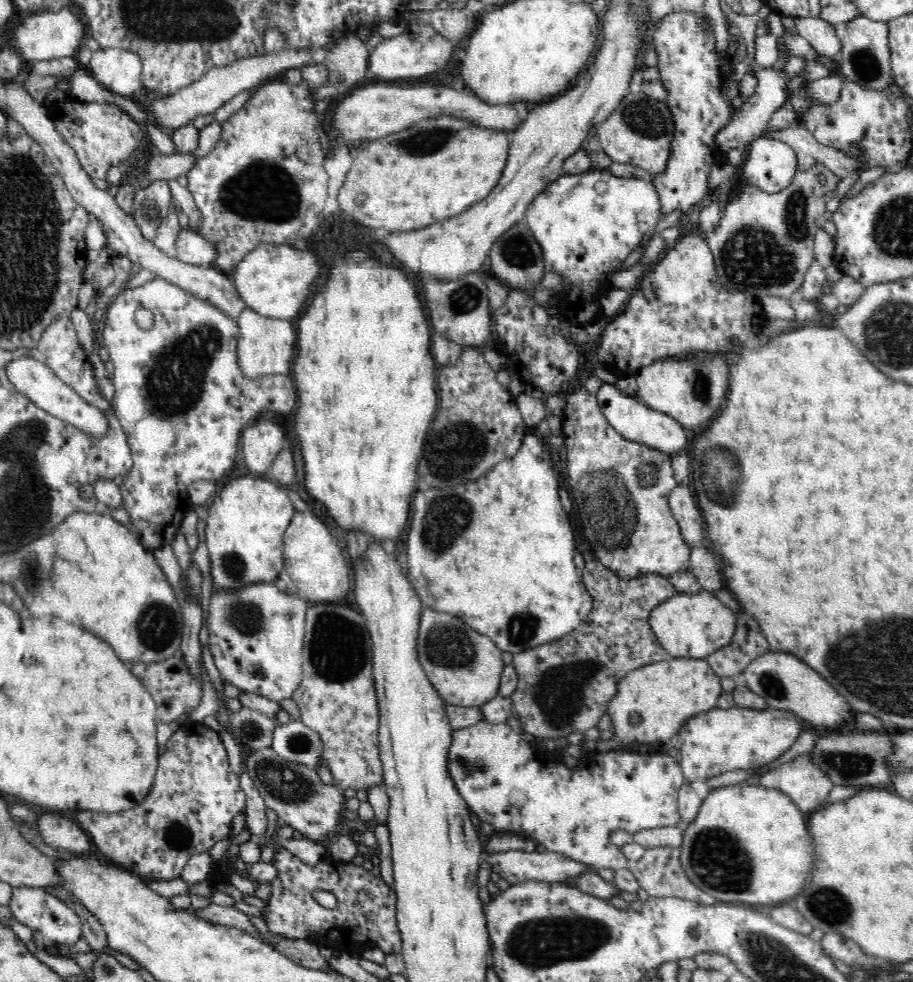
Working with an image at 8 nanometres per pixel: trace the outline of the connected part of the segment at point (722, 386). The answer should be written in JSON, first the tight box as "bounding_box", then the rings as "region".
{"bounding_box":[634,352,729,428],"region":[[[698,352],[662,358],[646,368],[640,368],[640,372],[634,376],[638,385],[634,396],[650,408],[671,416],[684,428],[696,428],[709,422],[722,408],[728,392],[729,368],[723,352]]]}

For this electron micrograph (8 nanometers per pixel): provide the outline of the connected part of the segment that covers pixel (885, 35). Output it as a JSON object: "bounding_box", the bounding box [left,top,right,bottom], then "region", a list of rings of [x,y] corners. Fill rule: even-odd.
{"bounding_box":[840,16,891,90],"region":[[[858,16],[840,27],[841,51],[840,75],[870,90],[890,88],[891,56],[889,47],[889,29],[884,22],[874,22]]]}

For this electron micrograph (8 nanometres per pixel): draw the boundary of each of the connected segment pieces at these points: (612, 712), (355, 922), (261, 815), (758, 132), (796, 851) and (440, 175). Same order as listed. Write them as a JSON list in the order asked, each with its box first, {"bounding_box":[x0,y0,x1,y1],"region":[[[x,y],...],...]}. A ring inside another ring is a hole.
[{"bounding_box":[599,658,722,751],"region":[[[670,658],[630,671],[616,686],[616,694],[608,703],[607,713],[614,728],[609,741],[599,741],[601,751],[623,750],[632,742],[665,743],[694,715],[716,707],[722,694],[720,677],[706,659]]]},{"bounding_box":[263,846,402,955],"region":[[[276,846],[274,848],[274,856],[273,859],[270,861],[272,865],[276,866],[276,869],[278,869],[278,876],[276,878],[272,878],[270,880],[270,886],[271,886],[271,896],[269,899],[269,905],[264,908],[263,912],[265,912],[265,921],[268,927],[268,930],[270,932],[273,932],[275,935],[281,935],[284,934],[288,939],[306,939],[307,934],[315,930],[317,931],[317,934],[321,936],[321,941],[319,943],[314,942],[314,944],[324,944],[340,953],[342,952],[358,952],[363,949],[367,948],[373,948],[378,947],[380,950],[382,950],[386,955],[390,953],[400,953],[402,944],[400,944],[400,929],[398,929],[398,923],[396,923],[396,893],[394,892],[394,889],[392,889],[390,886],[386,885],[384,881],[382,880],[382,877],[375,876],[372,872],[366,871],[362,865],[354,865],[352,863],[352,860],[349,862],[340,862],[340,864],[334,862],[330,862],[330,853],[326,852],[324,856],[322,856],[322,860],[318,862],[318,864],[312,865],[312,866],[306,866],[304,864],[304,861],[301,861],[295,854],[292,854],[290,851],[286,850],[282,846]],[[328,864],[331,864],[332,866],[332,872],[328,872],[325,874]],[[316,890],[326,890],[326,892],[332,892],[334,896],[337,898],[337,905],[334,909],[326,909],[325,907],[322,907],[313,897],[312,894],[316,892]]]},{"bounding_box":[238,770,268,837],"region":[[[242,770],[238,774],[240,780],[240,787],[246,794],[246,804],[244,806],[244,815],[246,815],[246,826],[244,830],[250,830],[252,834],[258,834],[260,837],[264,837],[266,830],[268,830],[268,818],[266,817],[266,803],[260,796],[258,789],[254,787],[252,778],[246,774],[246,771]]]},{"bounding_box":[715,64,790,154],"region":[[[748,64],[750,71],[754,71],[758,79],[755,93],[750,97],[746,97],[743,101],[740,110],[733,111],[731,121],[720,130],[719,134],[715,137],[715,144],[721,151],[726,154],[730,149],[742,149],[744,145],[752,145],[757,139],[760,139],[765,134],[765,129],[768,122],[772,118],[772,114],[778,110],[786,100],[786,86],[790,78],[785,74],[784,68],[781,70],[773,70],[773,68],[762,68],[756,64]]]},{"bounding_box":[680,782,814,906],"region":[[[741,782],[713,789],[700,804],[696,820],[690,822],[683,832],[683,840],[680,846],[680,866],[696,887],[700,888],[704,894],[718,900],[718,902],[744,902],[744,904],[764,904],[764,906],[768,906],[768,904],[783,904],[784,900],[790,900],[792,896],[798,895],[803,890],[802,886],[804,886],[804,882],[806,882],[806,878],[808,878],[808,874],[812,870],[814,848],[812,848],[812,838],[810,838],[810,834],[806,830],[806,815],[782,791],[766,788],[764,785],[756,782]]]},{"bounding_box":[337,116,510,233],"region":[[[438,116],[422,119],[410,128],[386,136],[382,140],[372,140],[360,148],[349,147],[354,168],[348,170],[345,181],[337,196],[342,214],[364,224],[366,228],[386,228],[393,233],[416,231],[451,219],[476,203],[484,200],[492,188],[498,184],[504,164],[510,152],[510,137],[506,131],[486,129],[482,125],[452,116]]]}]

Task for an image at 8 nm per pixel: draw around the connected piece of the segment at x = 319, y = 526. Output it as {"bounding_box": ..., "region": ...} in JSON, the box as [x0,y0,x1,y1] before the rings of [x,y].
{"bounding_box":[283,512,348,602],"region":[[[295,512],[292,523],[283,534],[283,561],[285,569],[297,588],[302,599],[320,602],[320,600],[340,600],[348,596],[348,562],[342,555],[338,542],[326,527],[326,524],[312,512]]]}

